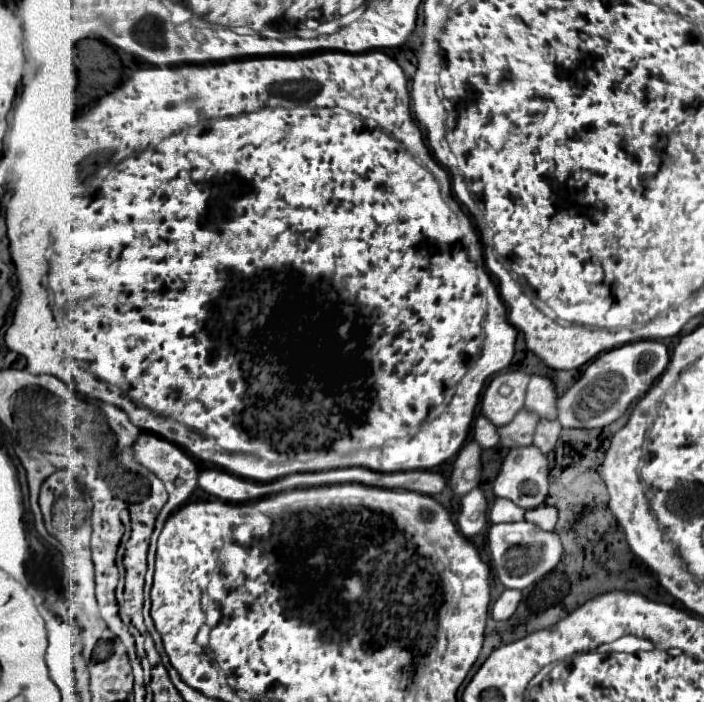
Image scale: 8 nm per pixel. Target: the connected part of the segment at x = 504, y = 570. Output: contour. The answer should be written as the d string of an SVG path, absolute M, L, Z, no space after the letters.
M527 520L509 522L509 524L493 524L487 532L487 540L489 540L493 574L499 576L499 580L503 582L505 588L525 590L525 588L533 586L537 580L541 580L545 574L549 574L563 556L561 536L557 532L545 532Z

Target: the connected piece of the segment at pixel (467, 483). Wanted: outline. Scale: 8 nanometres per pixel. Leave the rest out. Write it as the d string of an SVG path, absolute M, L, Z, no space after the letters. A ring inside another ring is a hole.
M469 440L457 454L451 472L451 488L455 494L461 496L479 486L481 468L483 468L481 452L483 452L481 446L475 440Z

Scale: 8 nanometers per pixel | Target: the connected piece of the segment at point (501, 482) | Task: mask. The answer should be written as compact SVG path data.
M535 444L509 450L499 476L493 482L493 494L499 498L509 498L527 510L541 506L549 494L549 458Z

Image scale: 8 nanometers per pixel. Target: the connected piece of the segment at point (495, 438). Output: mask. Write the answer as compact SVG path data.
M477 416L475 424L473 424L473 438L483 446L483 448L493 448L499 444L499 430L497 426L487 420L485 416Z

